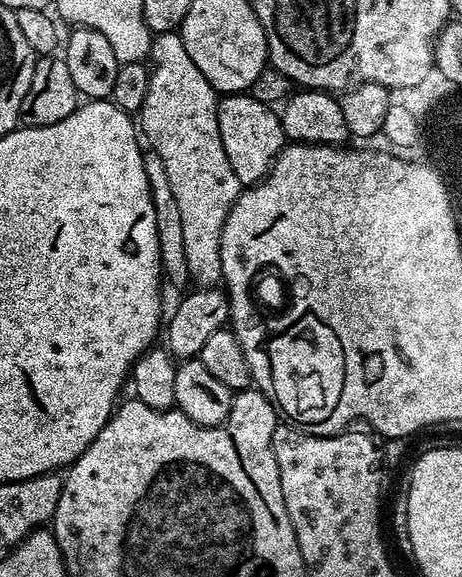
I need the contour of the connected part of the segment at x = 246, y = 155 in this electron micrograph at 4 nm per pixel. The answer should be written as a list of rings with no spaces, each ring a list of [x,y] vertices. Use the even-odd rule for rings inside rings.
[[[227,93],[218,100],[217,125],[221,131],[221,145],[225,149],[225,157],[229,157],[229,165],[233,165],[233,173],[237,173],[240,185],[250,185],[267,177],[271,164],[279,156],[285,146],[283,126],[268,104],[257,101],[249,93]]]

